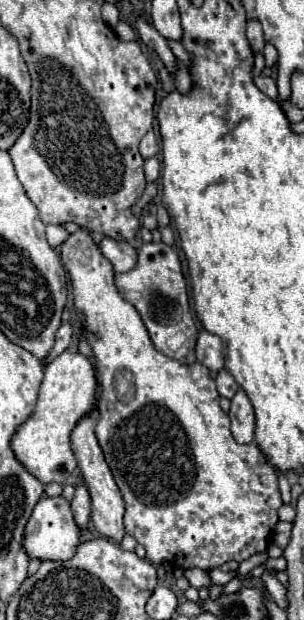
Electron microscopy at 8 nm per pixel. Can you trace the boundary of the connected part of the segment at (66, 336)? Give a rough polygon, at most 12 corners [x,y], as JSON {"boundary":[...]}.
{"boundary":[[70,323],[56,331],[50,355],[46,361],[58,357],[72,341]]}

